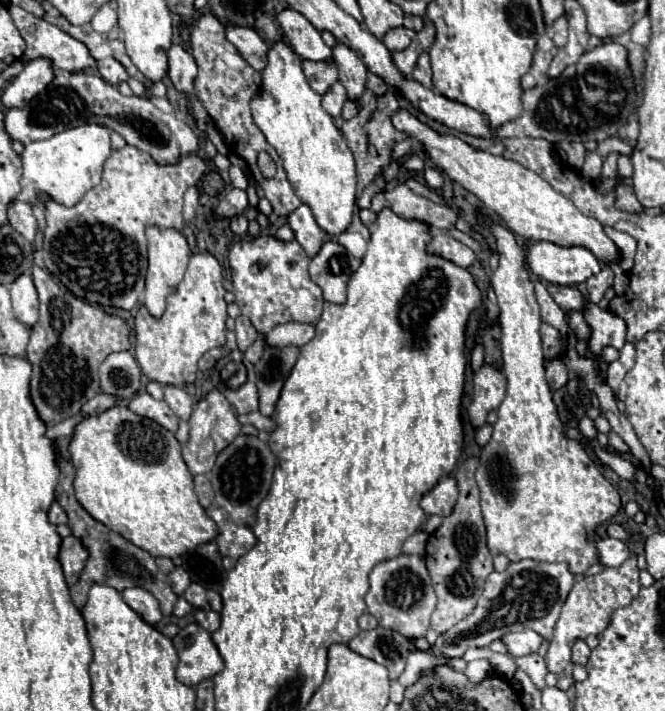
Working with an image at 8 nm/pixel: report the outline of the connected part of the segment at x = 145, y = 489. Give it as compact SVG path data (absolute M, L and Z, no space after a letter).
M114 405L96 417L84 417L68 445L76 469L78 503L110 531L120 533L152 557L176 557L218 535L194 493L192 473L182 459L174 433L162 425Z

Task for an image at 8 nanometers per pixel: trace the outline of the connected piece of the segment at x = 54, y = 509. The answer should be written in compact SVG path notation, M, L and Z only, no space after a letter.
M52 503L50 511L48 511L48 519L50 519L50 523L54 523L54 525L62 525L62 523L68 523L68 517L66 517L64 509L62 509L58 503Z

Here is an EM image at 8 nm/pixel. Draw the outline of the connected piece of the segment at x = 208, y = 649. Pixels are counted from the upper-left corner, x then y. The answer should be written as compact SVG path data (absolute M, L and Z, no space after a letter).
M190 623L180 629L172 643L180 657L176 677L184 685L196 687L202 679L214 677L222 671L224 661L212 641L212 635L198 623Z

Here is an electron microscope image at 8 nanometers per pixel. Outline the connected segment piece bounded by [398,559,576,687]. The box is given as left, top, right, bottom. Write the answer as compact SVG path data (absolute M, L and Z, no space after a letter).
M522 559L508 563L504 571L494 571L486 579L486 587L478 599L476 609L470 613L470 617L462 619L458 625L454 625L450 631L442 633L436 643L432 645L434 653L414 651L410 653L406 661L406 669L398 677L398 681L408 687L414 685L420 673L426 673L434 669L434 665L446 663L440 655L448 657L462 657L468 647L486 647L490 641L504 637L506 633L520 631L520 625L524 629L532 629L540 633L546 641L552 641L554 625L558 621L562 603L566 601L572 585L576 583L574 573L568 569L568 563L546 563L546 561L534 561L534 559Z

